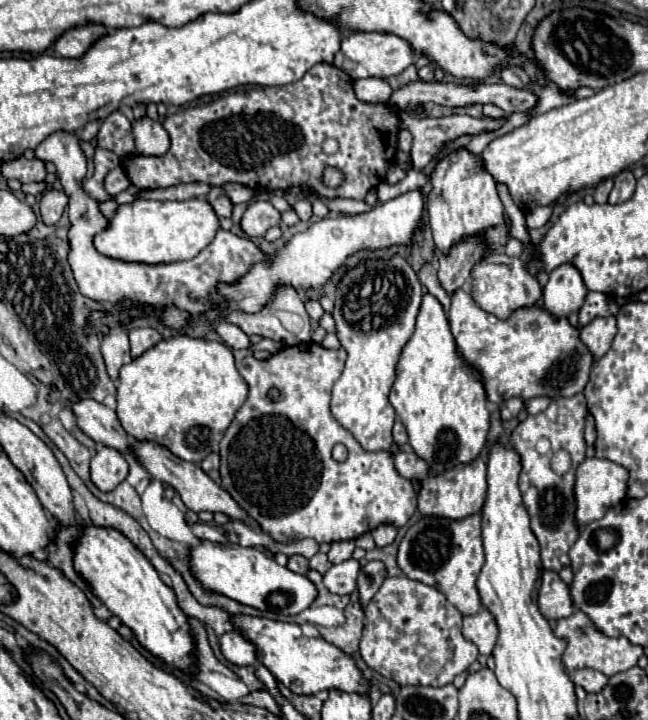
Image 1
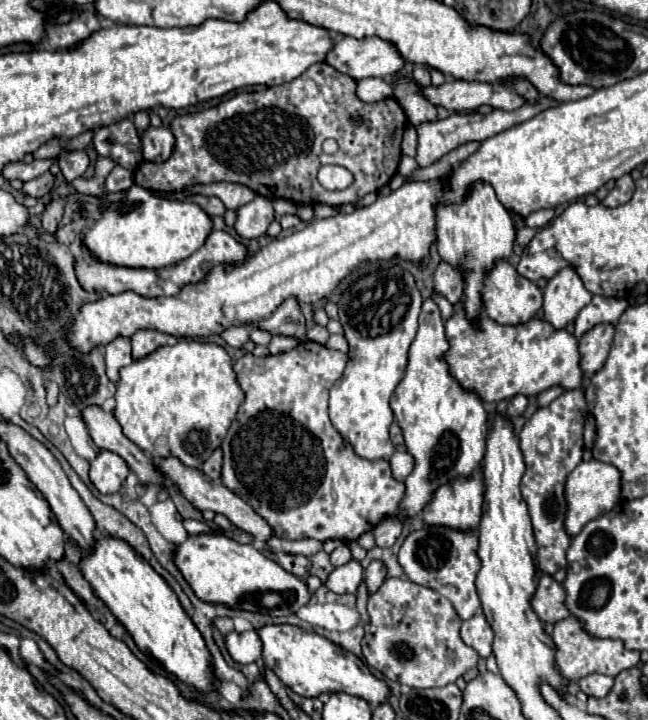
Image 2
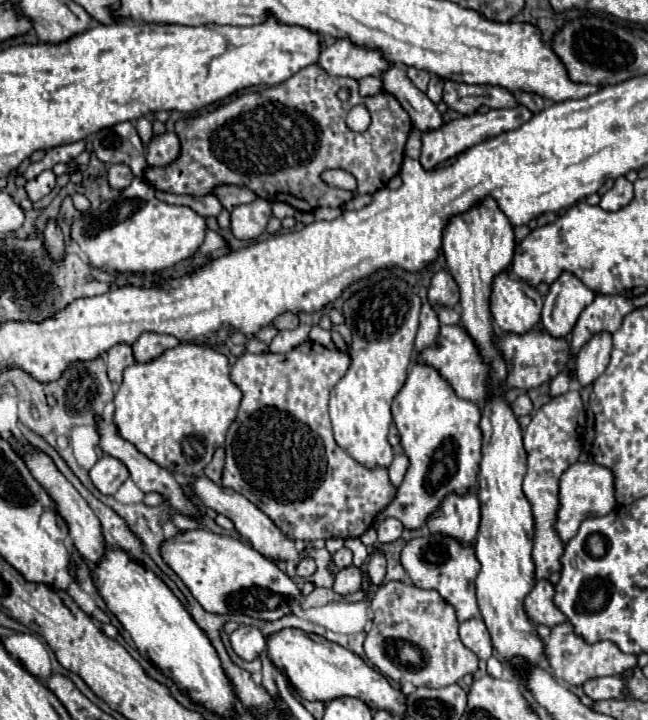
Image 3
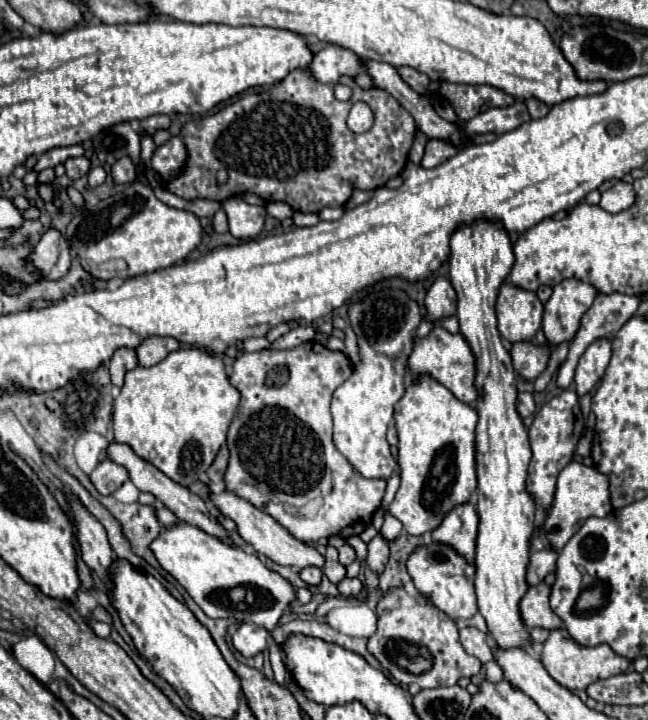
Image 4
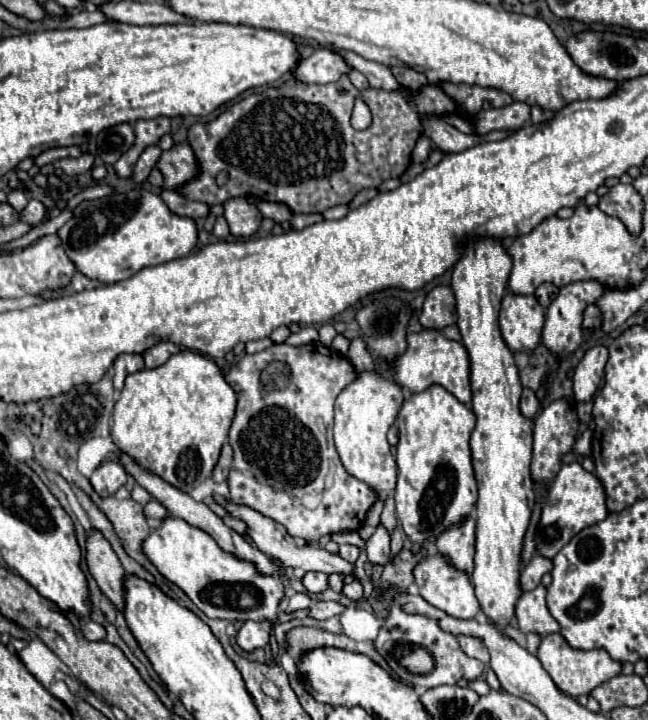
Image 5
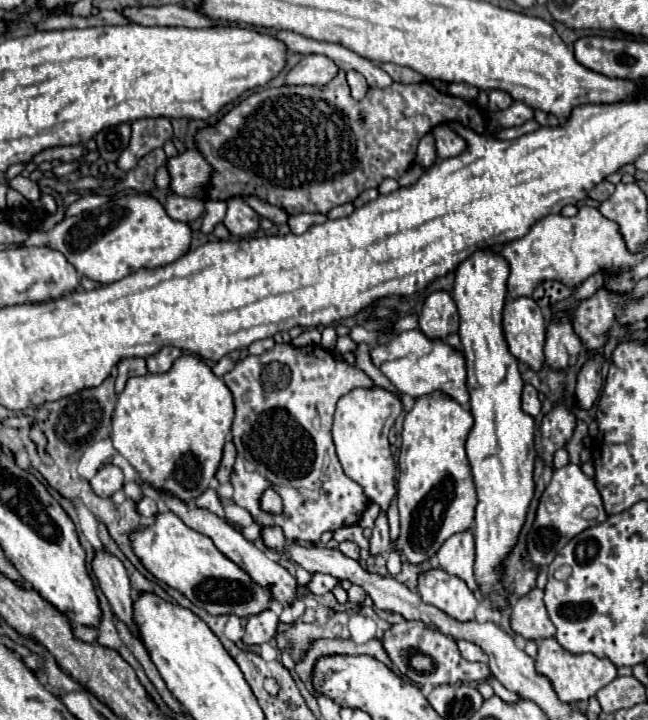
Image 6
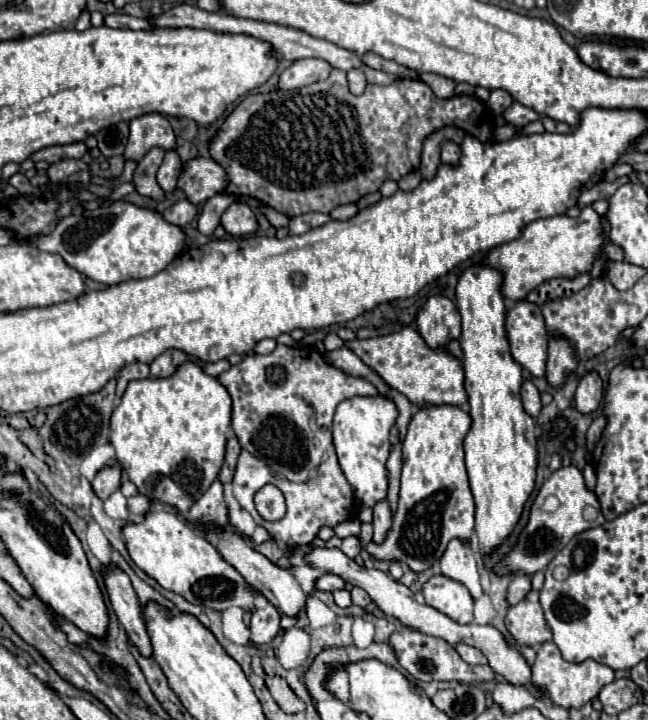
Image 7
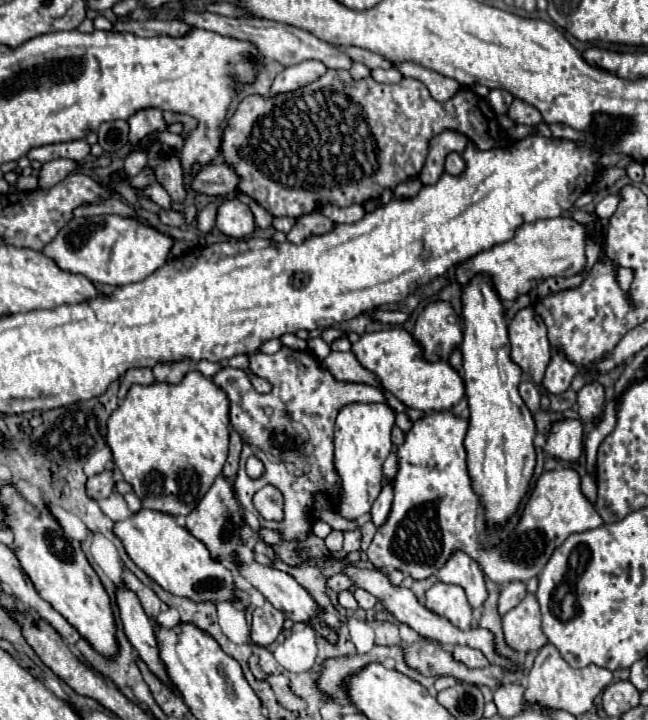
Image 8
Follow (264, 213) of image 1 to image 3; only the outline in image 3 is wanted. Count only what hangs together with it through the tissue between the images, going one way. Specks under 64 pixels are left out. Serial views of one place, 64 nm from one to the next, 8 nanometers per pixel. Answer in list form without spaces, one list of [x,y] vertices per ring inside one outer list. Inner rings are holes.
[[[256,198],[250,204],[240,204],[232,210],[232,234],[240,240],[258,238],[268,224],[272,214],[272,204],[268,200]]]

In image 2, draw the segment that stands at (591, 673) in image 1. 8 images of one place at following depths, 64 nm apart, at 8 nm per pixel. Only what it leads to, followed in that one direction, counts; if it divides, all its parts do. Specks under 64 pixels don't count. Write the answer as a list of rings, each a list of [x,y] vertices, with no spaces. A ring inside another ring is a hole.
[[[588,674],[584,678],[578,680],[578,686],[582,692],[586,692],[588,696],[596,696],[596,698],[602,698],[610,692],[614,684],[614,678],[612,676],[604,676],[604,674]]]

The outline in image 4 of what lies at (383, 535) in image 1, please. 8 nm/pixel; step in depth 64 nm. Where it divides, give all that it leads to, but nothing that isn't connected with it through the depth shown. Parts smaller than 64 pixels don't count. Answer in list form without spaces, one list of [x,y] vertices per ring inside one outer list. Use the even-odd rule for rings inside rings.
[[[386,516],[384,518],[384,536],[386,538],[394,538],[402,532],[402,524],[394,518],[394,516]]]

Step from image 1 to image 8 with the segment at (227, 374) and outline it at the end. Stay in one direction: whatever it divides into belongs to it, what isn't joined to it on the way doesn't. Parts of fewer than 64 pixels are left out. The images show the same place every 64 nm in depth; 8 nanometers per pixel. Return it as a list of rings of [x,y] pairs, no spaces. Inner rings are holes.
[[[190,370],[178,384],[152,382],[148,386],[134,384],[124,402],[112,412],[108,420],[108,446],[112,448],[116,468],[124,480],[132,484],[134,494],[142,500],[144,508],[160,510],[172,516],[188,516],[192,508],[204,498],[214,478],[220,476],[228,454],[230,420],[228,420],[228,396],[210,378],[198,370]]]

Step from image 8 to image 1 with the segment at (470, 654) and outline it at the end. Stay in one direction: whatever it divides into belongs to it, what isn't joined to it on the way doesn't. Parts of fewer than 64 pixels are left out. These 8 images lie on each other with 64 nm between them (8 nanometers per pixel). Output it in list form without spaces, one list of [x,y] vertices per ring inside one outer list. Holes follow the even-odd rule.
[[[482,608],[482,612],[476,612],[472,616],[464,616],[464,636],[474,642],[480,650],[480,654],[490,656],[492,648],[498,638],[498,628],[492,612]]]

